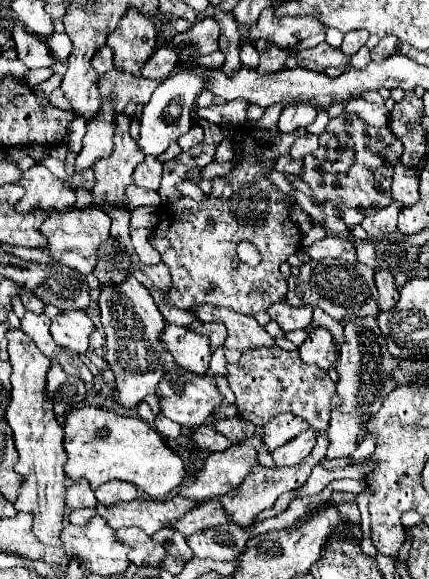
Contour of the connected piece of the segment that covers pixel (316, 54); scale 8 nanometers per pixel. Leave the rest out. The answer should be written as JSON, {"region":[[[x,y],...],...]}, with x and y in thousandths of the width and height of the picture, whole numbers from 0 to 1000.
{"region":[[[762,73],[734,79],[734,83],[720,83],[720,86],[688,86],[688,97],[702,100],[702,104],[725,104],[725,107],[739,107],[758,117],[767,114],[795,114],[795,111],[814,111],[814,100],[804,93],[795,93],[795,86],[776,86]]]}

